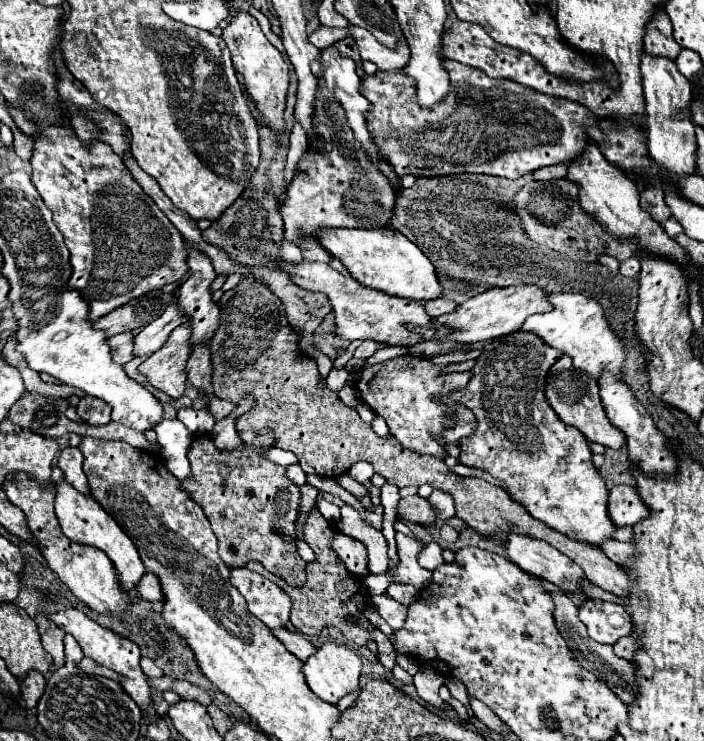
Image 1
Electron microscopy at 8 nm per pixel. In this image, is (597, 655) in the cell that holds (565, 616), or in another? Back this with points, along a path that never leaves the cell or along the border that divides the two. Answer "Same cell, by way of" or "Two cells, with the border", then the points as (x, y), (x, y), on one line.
Same cell, by way of (590, 657)

